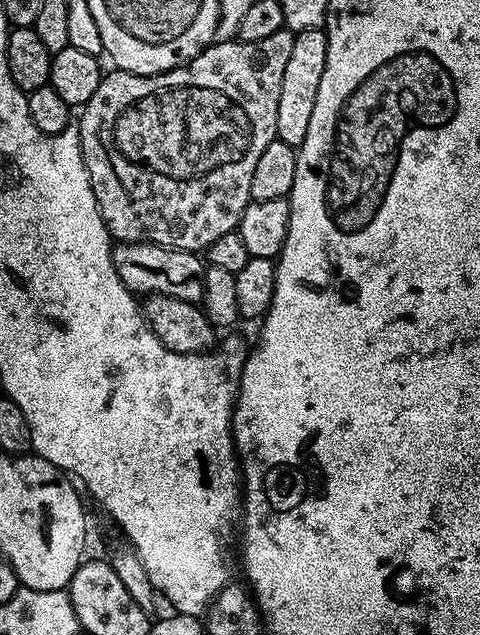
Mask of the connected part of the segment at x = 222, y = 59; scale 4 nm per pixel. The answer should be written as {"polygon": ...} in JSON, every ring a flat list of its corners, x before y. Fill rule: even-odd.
{"polygon":[[284,29,261,41,215,41,189,62,160,75,134,75,118,69,108,70,104,74,103,80,97,85,97,93,93,93,93,97,89,97,89,101,81,108,83,116,80,119,78,116,77,130,83,160,89,169,93,197,97,197,99,212,112,240,120,243,152,243,178,251,203,253,209,245,213,245,213,241,217,241,217,237,225,237,225,233,238,228,247,204,252,202,253,169,261,153,265,153,265,145,277,138,277,101,281,101,281,80,285,77,285,64,291,56,295,37,296,32]]}

